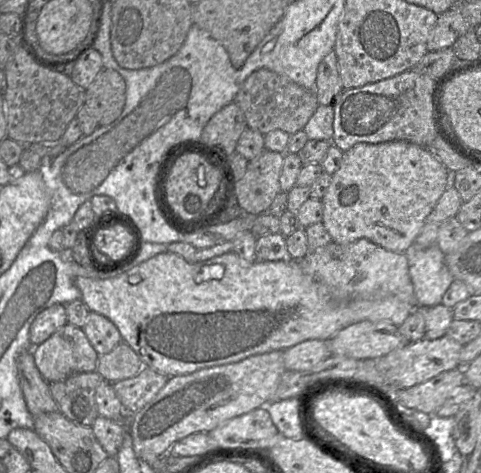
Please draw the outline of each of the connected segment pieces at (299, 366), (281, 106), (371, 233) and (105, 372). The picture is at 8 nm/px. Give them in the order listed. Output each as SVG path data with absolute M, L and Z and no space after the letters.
M313 339L298 343L283 351L286 370L309 370L331 355L328 341Z
M267 68L253 72L242 84L234 101L241 108L247 126L264 135L276 129L295 134L304 129L319 106L314 91Z
M408 141L357 143L343 152L339 169L321 199L327 232L335 243L346 244L365 238L393 252L403 252L420 233L427 216L447 188L446 167L425 147Z
M124 341L99 356L97 372L110 383L136 376L144 364L138 354Z

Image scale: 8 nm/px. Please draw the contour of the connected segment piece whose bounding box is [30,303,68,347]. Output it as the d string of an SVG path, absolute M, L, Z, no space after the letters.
M56 303L41 311L30 326L32 347L44 342L66 323L68 320L65 304Z

